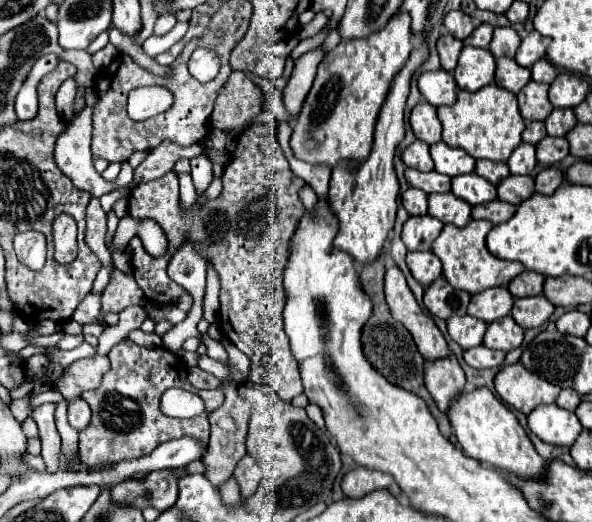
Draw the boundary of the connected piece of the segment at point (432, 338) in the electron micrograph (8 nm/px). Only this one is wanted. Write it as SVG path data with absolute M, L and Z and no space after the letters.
M391 267L385 273L385 297L391 315L409 329L425 361L437 361L449 357L445 337L441 335L433 319L425 315L419 303L415 301L399 267Z

